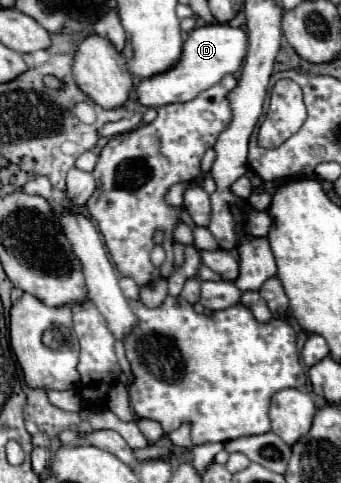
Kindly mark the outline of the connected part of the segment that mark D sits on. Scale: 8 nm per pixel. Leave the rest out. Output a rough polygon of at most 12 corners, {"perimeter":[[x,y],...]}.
{"perimeter":[[189,32],[179,62],[143,78],[145,108],[189,102],[241,68],[247,34]]}

